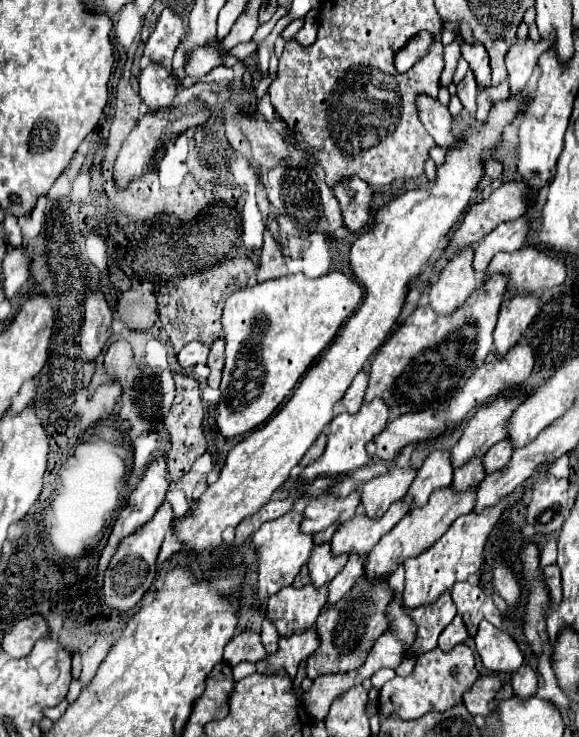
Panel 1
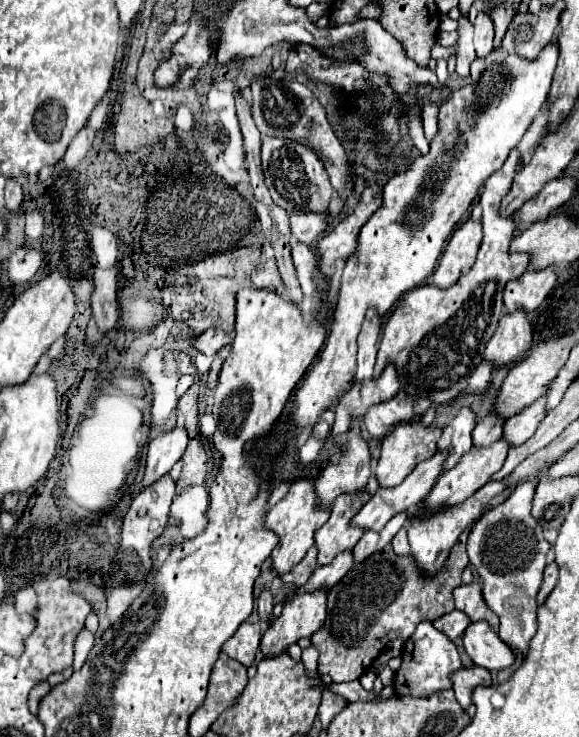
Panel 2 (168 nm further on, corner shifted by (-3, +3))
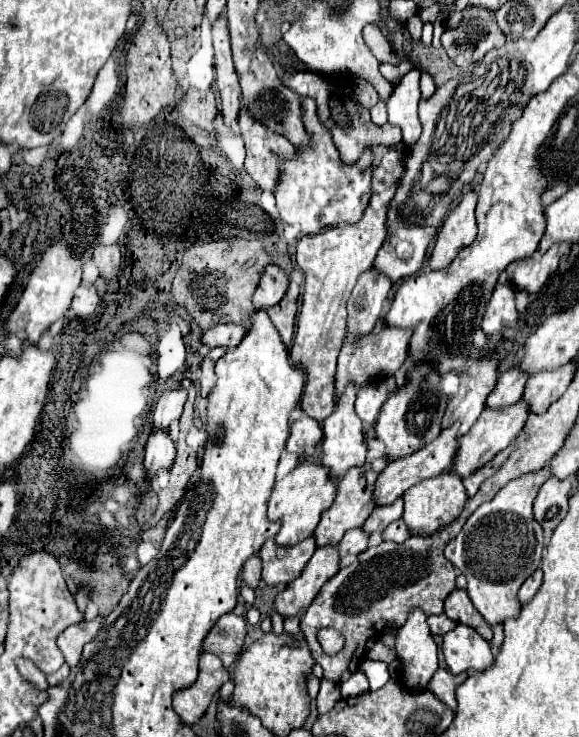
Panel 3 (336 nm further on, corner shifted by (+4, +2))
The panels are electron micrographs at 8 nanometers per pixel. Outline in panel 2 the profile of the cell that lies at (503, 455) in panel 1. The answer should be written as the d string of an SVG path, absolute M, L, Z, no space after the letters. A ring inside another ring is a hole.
M539 398L535 404L531 404L531 408L525 408L523 412L509 418L507 424L503 426L503 440L511 448L525 444L537 430L539 422L543 420L543 412L545 412L545 398Z

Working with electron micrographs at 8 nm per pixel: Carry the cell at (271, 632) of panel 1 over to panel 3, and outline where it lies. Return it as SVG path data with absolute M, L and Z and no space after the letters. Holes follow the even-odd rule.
M250 557L246 563L244 563L244 569L242 569L242 579L252 587L256 589L258 583L260 583L260 557Z

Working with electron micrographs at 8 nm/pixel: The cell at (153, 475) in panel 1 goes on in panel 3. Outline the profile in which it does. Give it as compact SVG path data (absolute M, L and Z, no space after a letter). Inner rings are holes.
M162 389L154 407L154 427L168 429L174 419L180 419L186 395L184 389Z

